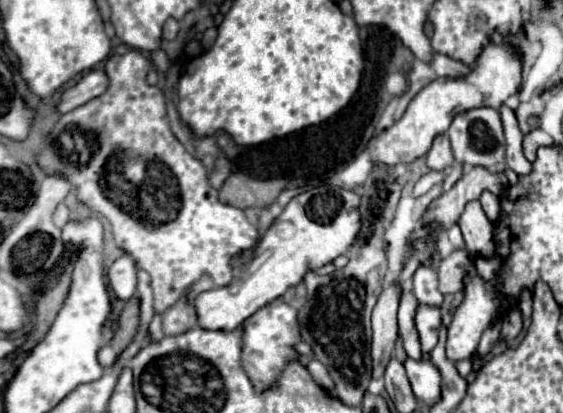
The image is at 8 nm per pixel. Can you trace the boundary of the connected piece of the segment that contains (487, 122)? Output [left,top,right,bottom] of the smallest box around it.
[448,107,506,173]

